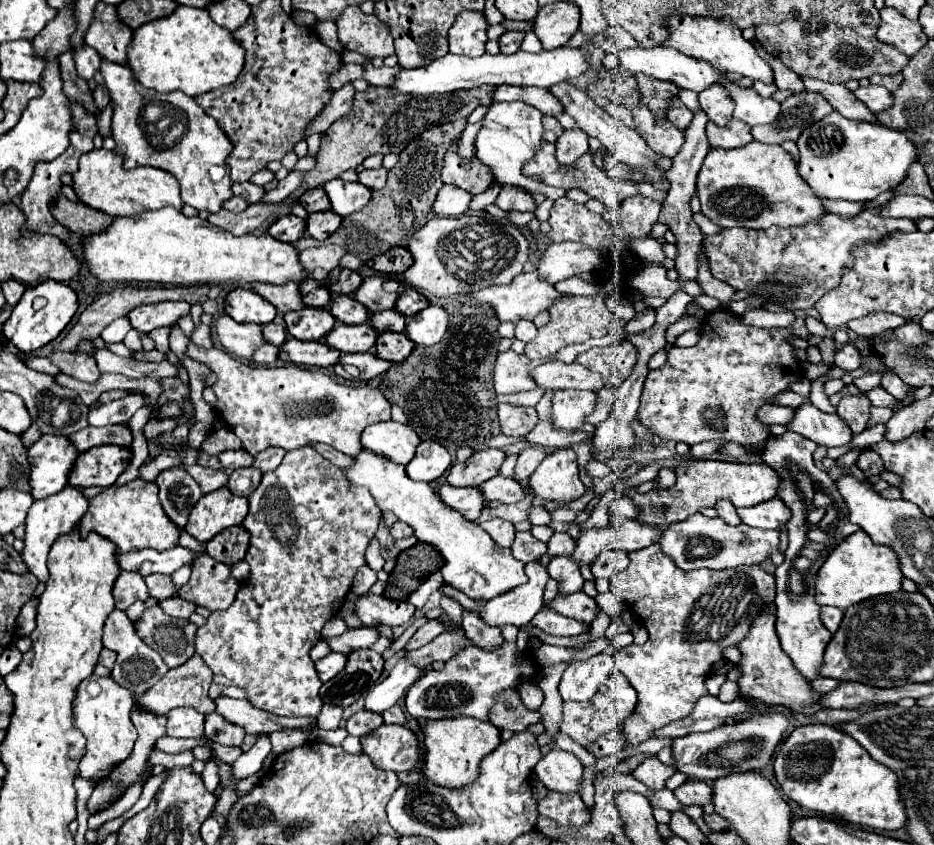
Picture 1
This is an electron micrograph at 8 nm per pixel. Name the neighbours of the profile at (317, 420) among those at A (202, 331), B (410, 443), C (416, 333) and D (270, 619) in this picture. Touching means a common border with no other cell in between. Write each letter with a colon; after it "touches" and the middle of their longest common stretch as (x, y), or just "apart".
A: touches (200, 345)
B: touches (370, 425)
C: apart
D: touches (297, 447)

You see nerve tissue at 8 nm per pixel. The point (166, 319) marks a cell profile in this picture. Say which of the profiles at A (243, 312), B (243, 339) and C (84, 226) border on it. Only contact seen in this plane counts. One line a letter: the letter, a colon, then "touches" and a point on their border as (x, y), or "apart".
A: apart
B: apart
C: apart

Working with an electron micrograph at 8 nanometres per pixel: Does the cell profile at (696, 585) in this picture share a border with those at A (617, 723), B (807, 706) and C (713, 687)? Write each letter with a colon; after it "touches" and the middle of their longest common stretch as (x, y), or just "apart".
A: touches (633, 689)
B: touches (753, 622)
C: touches (705, 683)

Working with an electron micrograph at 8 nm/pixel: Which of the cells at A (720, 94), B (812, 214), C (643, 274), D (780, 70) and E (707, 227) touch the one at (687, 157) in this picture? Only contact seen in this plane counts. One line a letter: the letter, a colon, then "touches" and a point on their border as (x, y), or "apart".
A: touches (705, 114)
B: touches (699, 170)
C: touches (687, 279)
D: apart
E: touches (697, 225)

